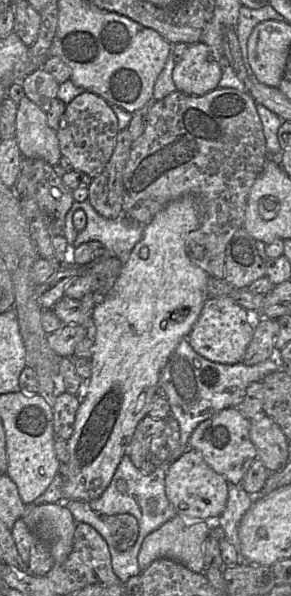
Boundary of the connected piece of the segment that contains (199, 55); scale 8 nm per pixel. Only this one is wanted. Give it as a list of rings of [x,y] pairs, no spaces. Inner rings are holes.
[[[200,41],[190,44],[172,71],[176,89],[196,96],[217,89],[222,77],[219,60],[216,49]]]

